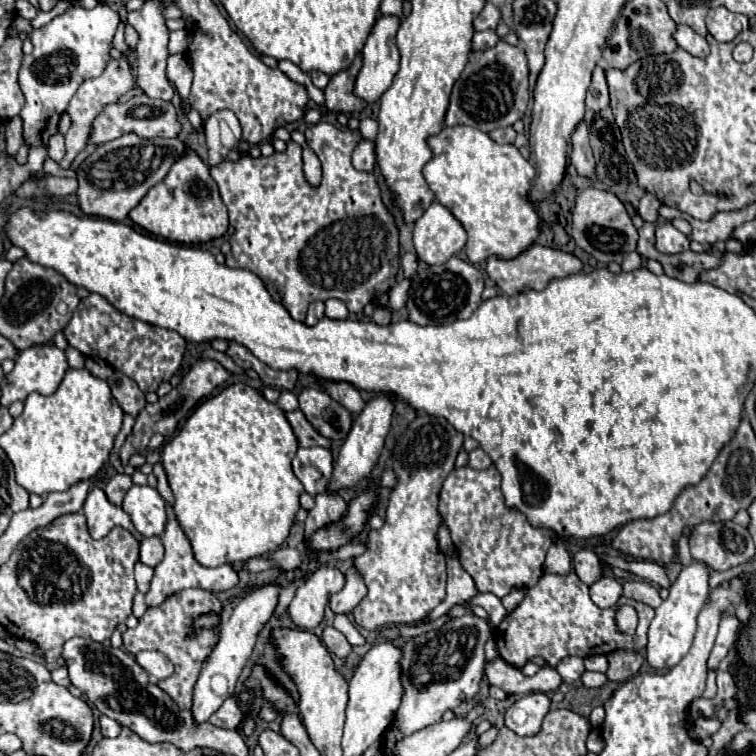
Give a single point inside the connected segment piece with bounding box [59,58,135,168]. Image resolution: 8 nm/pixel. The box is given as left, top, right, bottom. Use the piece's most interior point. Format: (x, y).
(93, 95)

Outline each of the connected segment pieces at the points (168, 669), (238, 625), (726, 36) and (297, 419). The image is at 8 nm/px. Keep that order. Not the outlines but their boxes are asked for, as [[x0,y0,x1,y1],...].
[[135,650,173,680],[193,586,279,722],[707,6,747,42],[285,410,331,448]]

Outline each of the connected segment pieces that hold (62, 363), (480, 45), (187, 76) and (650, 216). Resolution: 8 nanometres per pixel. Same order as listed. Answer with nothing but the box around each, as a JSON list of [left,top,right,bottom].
[[1,346,69,406],[471,30,499,52],[167,54,191,110],[637,194,661,222]]

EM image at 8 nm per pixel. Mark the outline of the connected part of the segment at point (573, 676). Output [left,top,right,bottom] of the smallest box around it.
[555,656,585,684]

